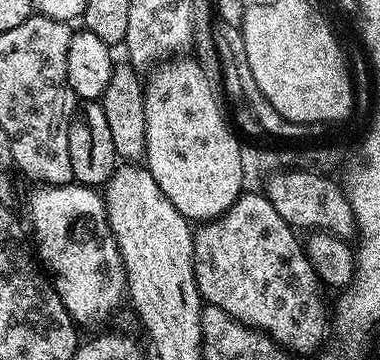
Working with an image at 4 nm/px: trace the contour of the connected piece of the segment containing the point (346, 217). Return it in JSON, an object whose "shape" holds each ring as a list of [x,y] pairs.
{"shape":[[[285,169],[281,175],[273,174],[266,184],[266,194],[270,205],[294,229],[309,227],[309,232],[324,232],[343,240],[351,240],[358,231],[358,220],[352,212],[352,200],[329,176]]]}

